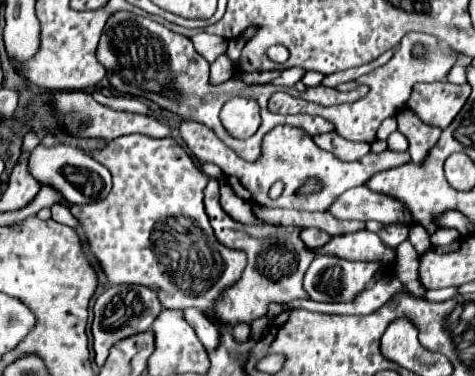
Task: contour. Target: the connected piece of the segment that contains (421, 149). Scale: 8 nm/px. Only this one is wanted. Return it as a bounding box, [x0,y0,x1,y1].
[398,108,442,164]

